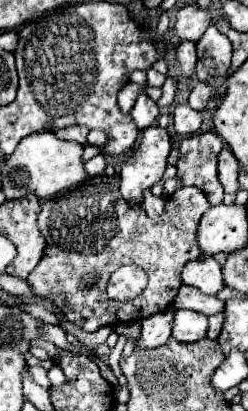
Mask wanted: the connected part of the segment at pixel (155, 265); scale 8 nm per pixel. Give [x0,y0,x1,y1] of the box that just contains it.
[27,176,211,332]

